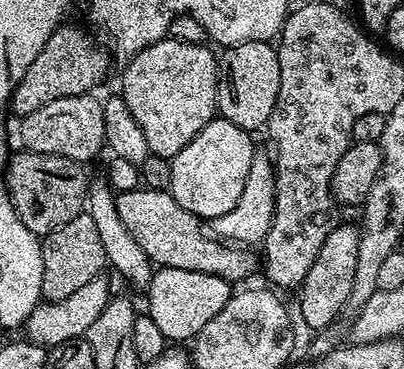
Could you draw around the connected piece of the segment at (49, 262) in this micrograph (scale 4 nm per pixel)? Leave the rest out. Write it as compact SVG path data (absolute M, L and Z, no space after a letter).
M88 212L77 214L72 220L68 220L66 224L60 224L52 233L45 235L41 239L41 243L42 259L44 260L42 296L45 301L59 302L60 300L68 300L68 296L72 296L72 292L84 288L84 284L88 284L94 278L99 277L103 273L102 266L107 265L104 244L100 244L100 232L96 232L96 223Z

